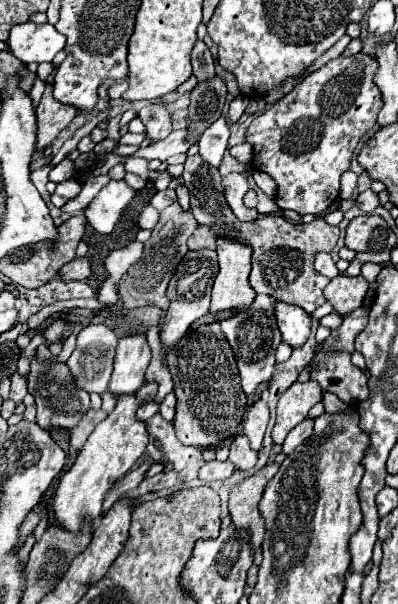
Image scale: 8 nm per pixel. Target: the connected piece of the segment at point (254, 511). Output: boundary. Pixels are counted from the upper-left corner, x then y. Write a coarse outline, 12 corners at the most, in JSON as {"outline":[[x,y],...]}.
{"outline":[[279,463],[233,485],[229,513],[237,527],[249,527],[251,547],[263,543],[265,521],[259,501]]}

